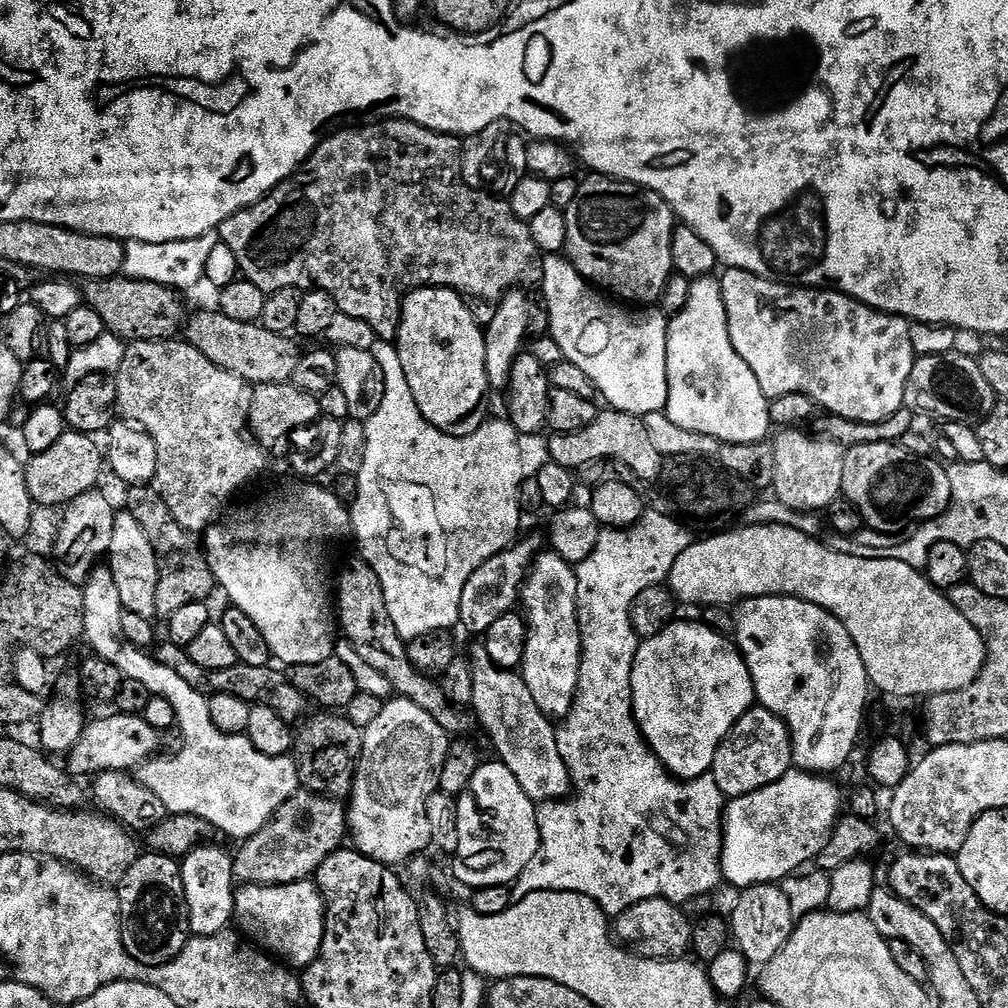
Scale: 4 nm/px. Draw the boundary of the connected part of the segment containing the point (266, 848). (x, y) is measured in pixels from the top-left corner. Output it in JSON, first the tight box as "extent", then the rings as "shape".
{"extent":[235,790,348,885],"shape":[[[307,790],[297,791],[296,795],[284,803],[268,820],[267,825],[258,834],[241,843],[236,850],[235,876],[241,885],[284,885],[293,884],[299,880],[315,877],[316,871],[326,862],[326,858],[345,843],[348,832],[348,817],[346,808],[341,801],[332,800],[329,796],[319,796],[316,792]]]}

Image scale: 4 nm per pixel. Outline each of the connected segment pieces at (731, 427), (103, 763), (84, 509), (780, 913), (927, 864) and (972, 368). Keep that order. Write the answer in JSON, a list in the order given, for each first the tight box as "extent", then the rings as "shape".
[{"extent":[666,275,773,444],"shape":[[[715,275],[703,276],[692,281],[690,302],[668,322],[668,341],[666,342],[666,370],[668,371],[668,407],[670,422],[682,426],[684,432],[699,436],[712,436],[721,444],[759,444],[767,441],[768,428],[773,427],[770,418],[769,398],[762,394],[754,370],[742,362],[730,342],[728,315],[722,302],[722,290]]]},{"extent":[66,714,162,777],"shape":[[[113,714],[104,716],[101,720],[85,723],[82,738],[74,745],[71,752],[67,753],[66,768],[73,777],[95,777],[97,774],[108,771],[131,773],[139,769],[140,765],[148,763],[157,755],[156,747],[162,740],[161,733],[154,730],[144,720],[143,715],[125,716]]]},{"extent":[51,490,117,585],"shape":[[[93,490],[74,498],[63,509],[60,517],[60,529],[57,542],[51,555],[58,574],[66,578],[71,584],[84,585],[93,568],[97,567],[107,557],[110,550],[110,538],[114,538],[114,522],[117,509],[100,493]]]},{"extent":[729,884,796,966],"shape":[[[756,884],[743,889],[739,896],[729,919],[731,937],[746,961],[765,966],[788,943],[796,925],[795,912],[783,887],[776,884]]]},{"extent":[887,850,984,926],"shape":[[[908,850],[903,854],[905,856],[898,857],[888,872],[887,887],[898,898],[910,902],[910,906],[922,910],[922,914],[930,918],[934,926],[938,926],[938,922],[935,922],[936,918],[942,920],[954,908],[960,908],[960,906],[981,908],[984,905],[978,898],[978,894],[970,890],[970,882],[962,878],[955,855],[919,850]]]},{"extent":[904,352,998,426],"shape":[[[948,352],[945,356],[917,356],[906,382],[904,407],[913,414],[925,412],[928,416],[937,416],[940,422],[953,420],[975,426],[984,420],[998,401],[994,390],[990,390],[990,382],[986,382],[986,377],[982,375],[979,359],[975,355],[963,356],[962,352]]]}]

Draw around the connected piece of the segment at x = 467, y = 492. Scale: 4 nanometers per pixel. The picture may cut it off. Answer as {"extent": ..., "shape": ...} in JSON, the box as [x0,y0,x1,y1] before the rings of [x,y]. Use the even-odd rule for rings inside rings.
{"extent":[350,339,526,642],"shape":[[[377,339],[376,345],[372,347],[372,353],[374,358],[378,358],[378,366],[382,366],[382,374],[386,378],[386,394],[382,394],[382,406],[378,406],[378,410],[365,423],[365,462],[362,463],[356,480],[358,481],[356,501],[350,504],[350,528],[353,533],[356,531],[356,544],[360,547],[359,559],[365,560],[374,570],[374,574],[378,574],[378,582],[382,582],[382,594],[386,594],[386,610],[390,610],[390,619],[394,621],[398,634],[407,642],[418,638],[418,634],[452,630],[459,625],[462,590],[466,582],[470,582],[470,574],[474,574],[474,570],[478,570],[482,562],[486,562],[494,554],[509,547],[517,539],[516,531],[519,530],[520,520],[522,520],[519,508],[519,488],[526,475],[526,469],[524,469],[524,460],[520,457],[521,437],[514,425],[509,424],[507,419],[485,419],[484,425],[474,430],[474,434],[469,436],[446,434],[438,430],[418,410],[418,402],[414,402],[414,394],[410,394],[410,382],[406,382],[406,374],[400,365],[400,355],[395,343]]]}

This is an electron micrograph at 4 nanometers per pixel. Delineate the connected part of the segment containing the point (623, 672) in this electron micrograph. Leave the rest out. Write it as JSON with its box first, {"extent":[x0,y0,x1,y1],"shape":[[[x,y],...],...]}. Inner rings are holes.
{"extent":[511,511,726,918],"shape":[[[645,511],[641,519],[630,528],[608,528],[601,531],[598,546],[594,546],[590,558],[575,565],[576,576],[580,580],[580,637],[582,638],[580,673],[578,674],[576,701],[572,703],[572,713],[565,716],[562,723],[556,728],[558,750],[562,754],[562,762],[566,762],[568,767],[574,795],[571,798],[550,800],[537,807],[536,821],[540,831],[540,849],[530,862],[530,866],[526,866],[526,870],[522,870],[520,877],[511,885],[513,901],[526,898],[535,892],[577,892],[593,900],[609,918],[615,918],[621,916],[630,906],[634,906],[638,902],[646,902],[650,898],[662,898],[672,904],[684,906],[687,905],[687,900],[696,900],[699,896],[714,891],[719,884],[722,884],[720,859],[724,849],[726,798],[722,794],[722,790],[718,790],[718,782],[714,782],[711,774],[699,776],[693,780],[676,779],[644,741],[644,735],[640,733],[640,728],[636,725],[636,718],[632,715],[632,671],[634,670],[636,651],[640,649],[641,639],[636,635],[634,626],[631,624],[631,606],[642,590],[646,590],[652,585],[663,585],[668,579],[674,562],[678,562],[678,554],[682,554],[682,550],[686,550],[694,543],[694,536],[691,536],[679,524],[679,522],[681,523],[679,519],[676,520],[671,520],[670,517],[663,516],[660,512]]]}

